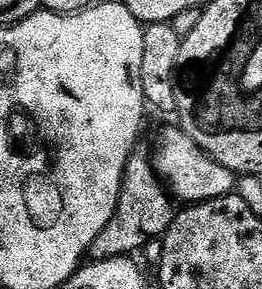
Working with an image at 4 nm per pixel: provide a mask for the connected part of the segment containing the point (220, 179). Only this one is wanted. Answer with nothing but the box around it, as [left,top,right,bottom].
[152,126,235,205]

